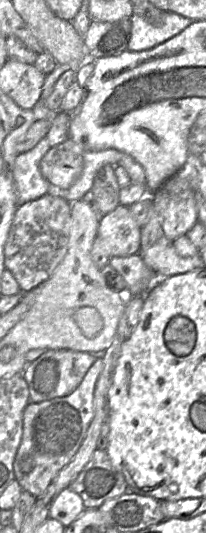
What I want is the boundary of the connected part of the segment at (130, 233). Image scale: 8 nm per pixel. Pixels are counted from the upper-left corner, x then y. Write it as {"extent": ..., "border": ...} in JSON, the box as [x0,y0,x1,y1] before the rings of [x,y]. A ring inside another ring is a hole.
{"extent":[97,205,141,257],"border":[[[118,205],[100,218],[97,236],[104,242],[110,257],[124,257],[138,253],[140,234],[141,226],[127,206]]]}

